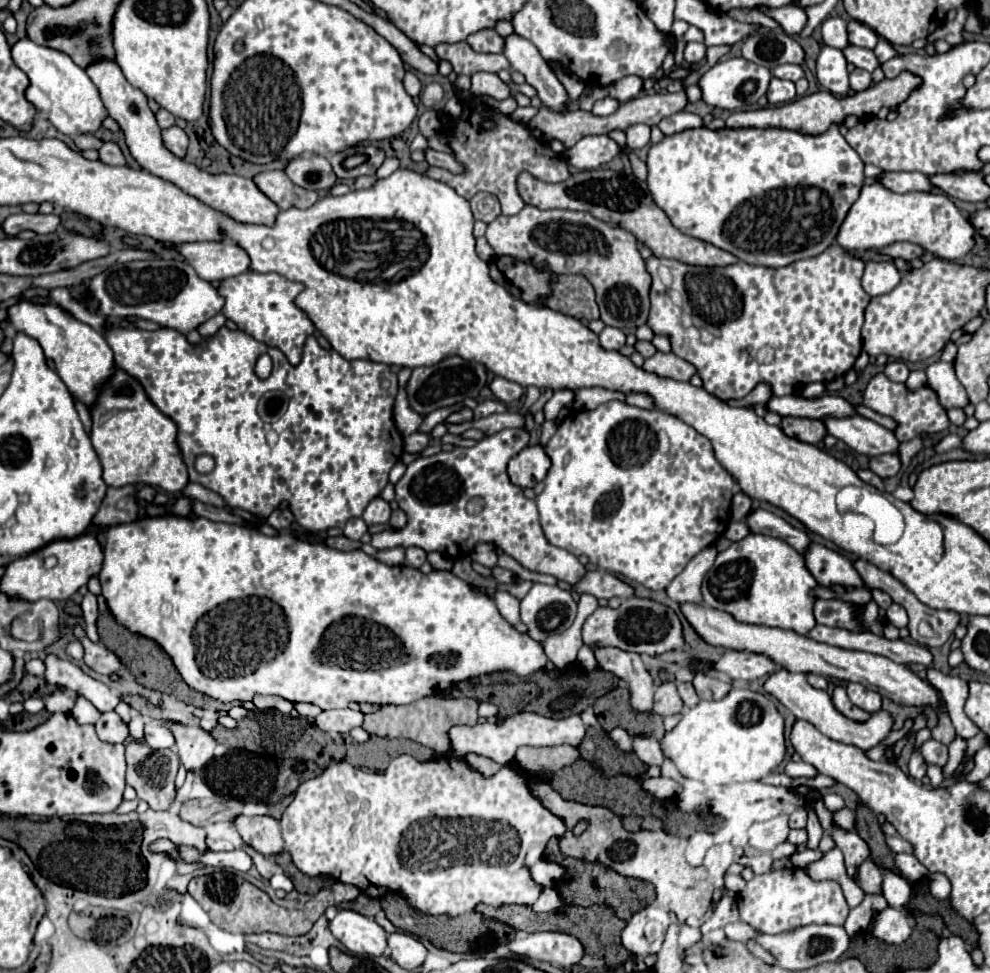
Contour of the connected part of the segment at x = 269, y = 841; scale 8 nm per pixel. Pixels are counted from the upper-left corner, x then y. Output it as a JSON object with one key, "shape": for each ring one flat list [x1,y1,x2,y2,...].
{"shape":[[239,816,235,820,235,826,241,834,241,838,247,844,253,844,255,850,261,854,277,854,283,850,283,838,279,832,279,824,269,816]]}

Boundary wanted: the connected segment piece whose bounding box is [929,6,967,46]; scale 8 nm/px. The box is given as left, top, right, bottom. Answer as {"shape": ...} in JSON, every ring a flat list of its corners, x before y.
{"shape":[[963,6,957,16,953,20,947,20,945,26,939,26,931,36,929,36,929,42,937,40,937,38,945,38,951,46,959,46,959,44,965,44,965,36,963,36,963,24,965,24,965,18,967,18,967,8]]}

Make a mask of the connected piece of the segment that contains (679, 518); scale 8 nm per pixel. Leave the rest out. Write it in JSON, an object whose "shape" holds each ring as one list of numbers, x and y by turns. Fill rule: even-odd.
{"shape":[[611,400,605,404,599,404,595,410,583,410,583,412,571,412,557,428,555,436,545,444,545,454,551,458,551,468,545,476,545,488,543,492,537,496,537,508,539,508,539,520,545,532,545,538,549,544,563,548,575,556,589,556,589,560,599,566,601,570,613,572,613,574,623,574,629,580,635,580,639,584,643,584,649,590,665,590,669,586,669,582,681,574,685,570,685,566,689,564,689,560,693,556,697,556,703,548,711,546,715,542,715,538,719,538,725,532,725,526,729,524,729,510,731,510,731,498,733,498,733,476,717,462,715,454,713,454,713,446,711,442,701,436,693,426,681,422,677,416,661,412,661,410,645,410,645,408,637,408,631,406,627,402,619,402,619,400],[659,432,665,432,669,436,669,452,663,454,663,460,659,462,651,462,649,458,649,438,655,438]]}

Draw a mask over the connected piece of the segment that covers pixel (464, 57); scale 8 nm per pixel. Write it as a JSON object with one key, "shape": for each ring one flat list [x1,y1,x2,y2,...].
{"shape":[[467,42,441,44,435,46,435,52,441,60,451,62,457,74,465,76,471,76,475,72,499,72,503,68,509,68,509,62,503,54,477,54]]}

